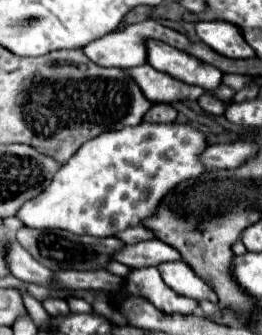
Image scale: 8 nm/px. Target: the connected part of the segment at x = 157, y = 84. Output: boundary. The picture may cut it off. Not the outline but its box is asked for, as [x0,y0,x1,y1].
[127,64,206,102]

